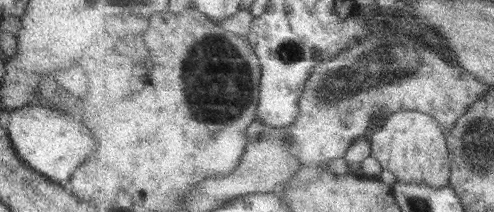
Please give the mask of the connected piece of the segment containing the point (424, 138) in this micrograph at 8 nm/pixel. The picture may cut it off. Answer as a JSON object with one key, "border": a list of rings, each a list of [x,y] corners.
{"border":[[[395,112],[372,133],[370,155],[379,161],[382,169],[395,175],[396,182],[423,182],[434,188],[444,188],[451,182],[452,148],[448,148],[448,136],[452,136],[452,132],[445,136],[439,120],[428,113]]]}

